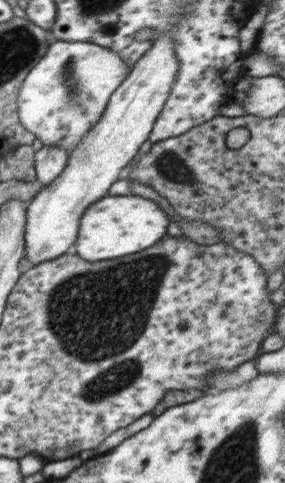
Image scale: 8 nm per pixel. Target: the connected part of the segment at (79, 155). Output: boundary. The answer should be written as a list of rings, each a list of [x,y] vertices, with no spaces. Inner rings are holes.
[[[162,34],[134,63],[128,77],[110,95],[102,117],[69,153],[62,173],[27,202],[23,257],[30,264],[54,260],[64,255],[76,242],[84,210],[108,194],[110,186],[120,179],[126,165],[149,138],[154,121],[172,91],[176,75],[178,60],[174,52],[174,40],[172,36]]]

